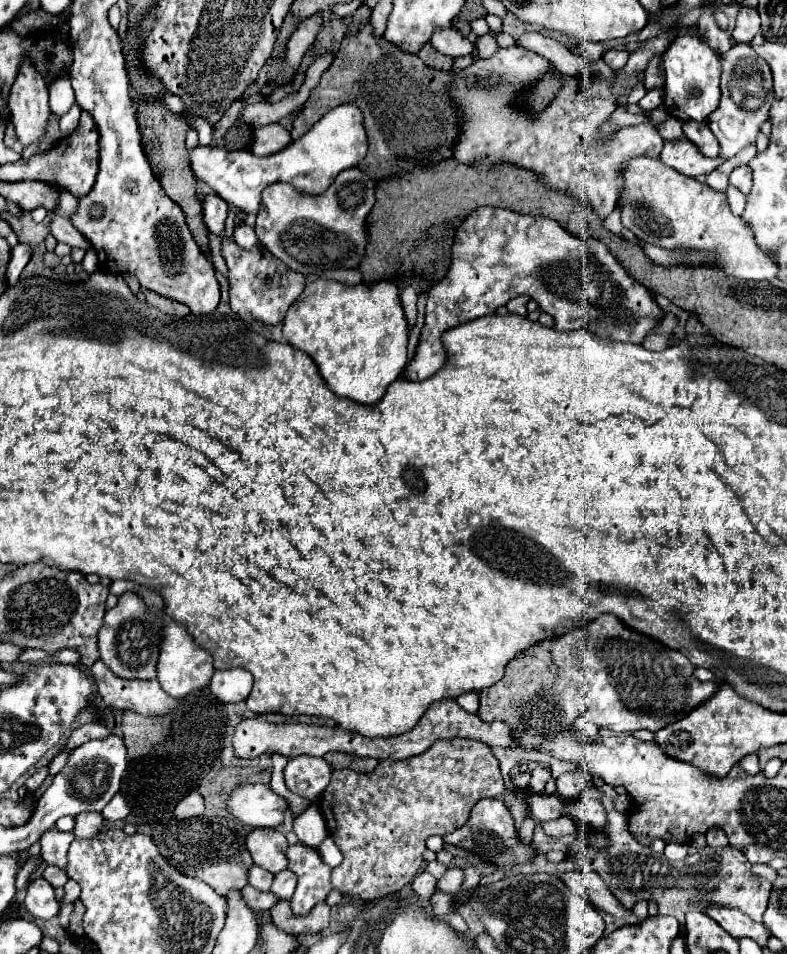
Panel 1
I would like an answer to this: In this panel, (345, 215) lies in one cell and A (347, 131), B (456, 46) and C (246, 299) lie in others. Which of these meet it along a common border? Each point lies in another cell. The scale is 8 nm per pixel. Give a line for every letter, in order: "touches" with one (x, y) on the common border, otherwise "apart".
A: touches (297, 190)
B: apart
C: touches (283, 262)

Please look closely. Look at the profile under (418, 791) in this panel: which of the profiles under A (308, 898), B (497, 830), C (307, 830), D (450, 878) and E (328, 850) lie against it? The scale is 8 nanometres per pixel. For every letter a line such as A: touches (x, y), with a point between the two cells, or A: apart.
A: touches (330, 879)
B: touches (469, 813)
C: touches (323, 817)
D: apart
E: touches (338, 849)

